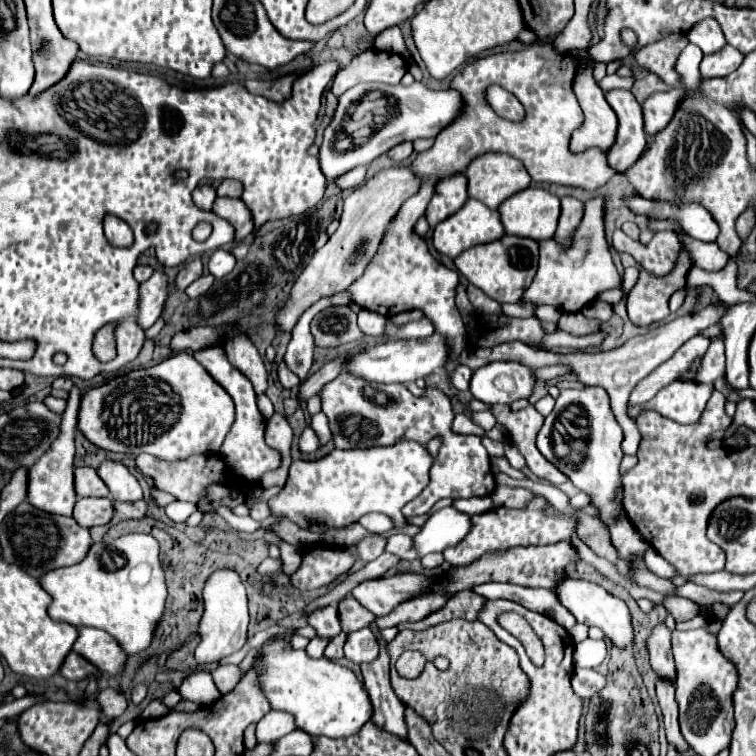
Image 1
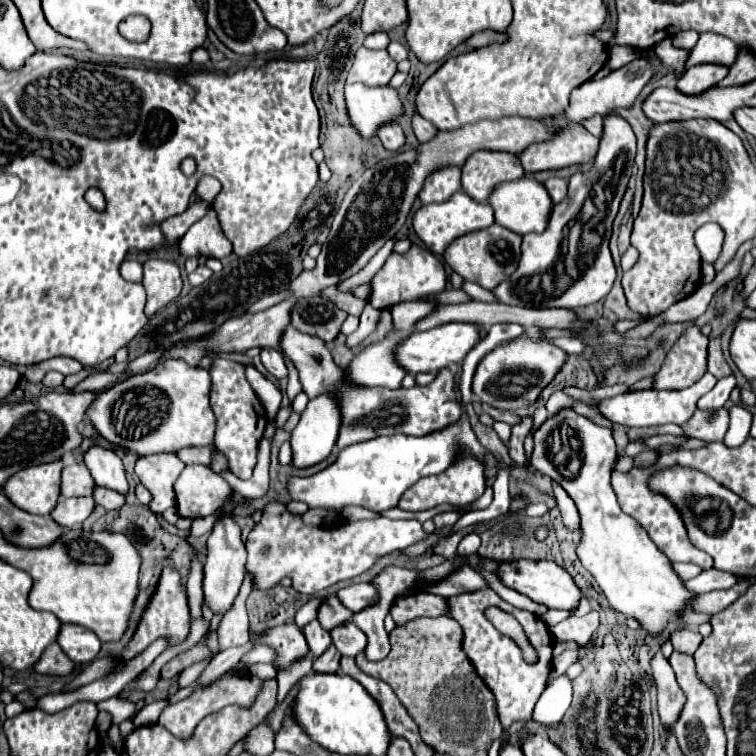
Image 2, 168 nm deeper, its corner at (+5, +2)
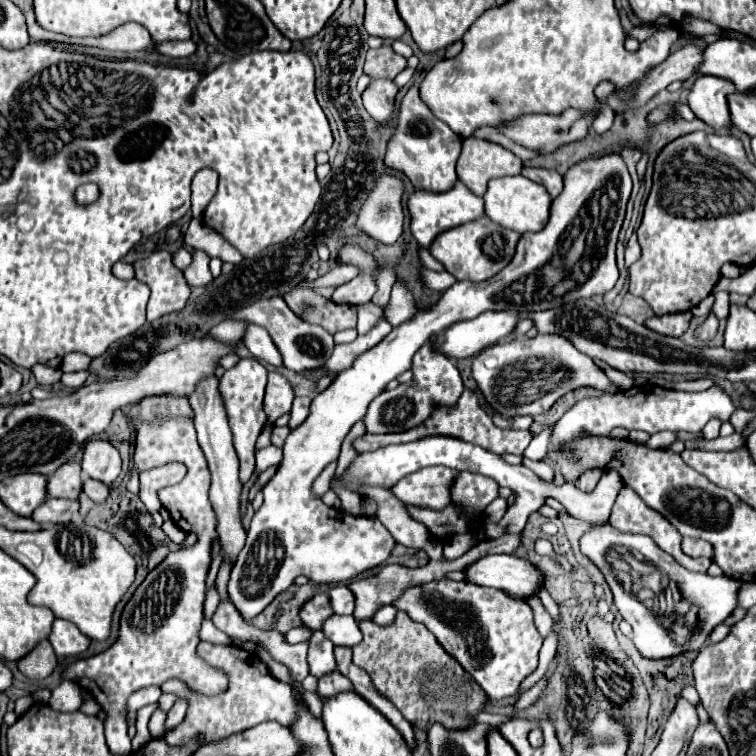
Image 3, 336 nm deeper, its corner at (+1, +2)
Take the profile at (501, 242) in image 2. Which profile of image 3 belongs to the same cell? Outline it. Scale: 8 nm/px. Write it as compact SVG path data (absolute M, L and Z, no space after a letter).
M482 216L482 220L472 220L472 224L462 224L460 228L452 228L442 232L442 236L436 236L436 240L430 244L430 254L444 264L446 272L450 272L456 280L482 282L498 274L512 260L518 238L518 232L500 228L498 224L492 224L488 216Z

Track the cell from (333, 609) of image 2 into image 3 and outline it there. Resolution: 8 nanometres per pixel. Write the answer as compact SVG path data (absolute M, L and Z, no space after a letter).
M324 592L314 594L298 612L304 626L310 630L320 630L320 622L324 622L328 616L332 616L332 608L328 604L328 596Z

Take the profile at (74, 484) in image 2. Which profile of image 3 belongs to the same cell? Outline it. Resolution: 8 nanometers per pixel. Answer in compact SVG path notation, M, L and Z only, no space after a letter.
M62 464L56 472L48 476L46 494L52 498L70 498L76 500L82 492L82 468L80 464Z

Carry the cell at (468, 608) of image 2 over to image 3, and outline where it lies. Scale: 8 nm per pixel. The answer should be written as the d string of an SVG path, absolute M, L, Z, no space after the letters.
M442 578L442 580L432 580L432 582L418 584L404 590L404 594L398 596L392 602L392 606L406 612L414 622L424 624L436 636L442 648L446 648L446 652L460 662L460 666L482 686L482 690L492 700L500 700L504 696L516 694L520 682L528 674L532 674L538 666L538 652L544 638L538 634L534 626L532 608L524 600L512 598L506 592Z

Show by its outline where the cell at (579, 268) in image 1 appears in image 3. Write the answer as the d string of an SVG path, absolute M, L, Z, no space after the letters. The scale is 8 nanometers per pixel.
M602 156L596 160L584 160L574 164L566 174L564 174L564 190L552 200L550 206L550 220L540 232L526 232L522 234L516 254L512 262L496 276L492 276L486 282L456 282L450 286L440 302L424 312L416 312L416 316L408 322L404 322L400 328L392 328L392 332L380 342L380 346L364 352L352 368L340 372L330 388L320 392L312 400L310 416L306 418L300 428L292 430L286 438L284 444L284 458L278 464L276 474L270 478L270 482L262 488L264 492L264 504L260 510L256 510L250 528L248 528L248 538L244 548L238 554L236 564L232 566L232 574L228 580L228 596L230 602L236 606L240 616L248 622L254 616L258 616L280 592L284 592L296 576L304 574L316 584L330 584L330 582L344 582L352 580L364 570L370 570L378 564L382 564L388 556L390 550L394 548L394 540L390 532L382 526L378 518L366 518L366 516L352 516L342 510L334 510L326 506L314 492L312 492L312 482L318 478L318 474L324 470L324 466L332 460L338 458L340 446L350 432L350 428L364 418L366 408L372 398L376 398L390 380L394 380L398 374L404 370L410 370L412 366L412 356L420 350L422 344L428 342L428 338L436 332L444 332L444 328L476 318L482 312L488 310L514 310L514 312L538 312L538 310L550 310L562 304L568 304L570 300L576 298L592 298L592 296L602 296L608 290L614 288L618 280L618 268L616 268L616 240L618 232L624 220L626 212L626 202L630 198L632 190L632 180L626 170L626 164L622 156Z

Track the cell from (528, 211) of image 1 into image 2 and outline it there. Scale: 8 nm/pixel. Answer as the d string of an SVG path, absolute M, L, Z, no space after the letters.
M520 178L508 184L500 184L500 188L496 188L496 192L492 192L492 198L488 198L488 204L494 208L494 218L496 224L524 236L530 232L544 232L552 214L552 200L546 192L546 188L536 182L534 178Z

